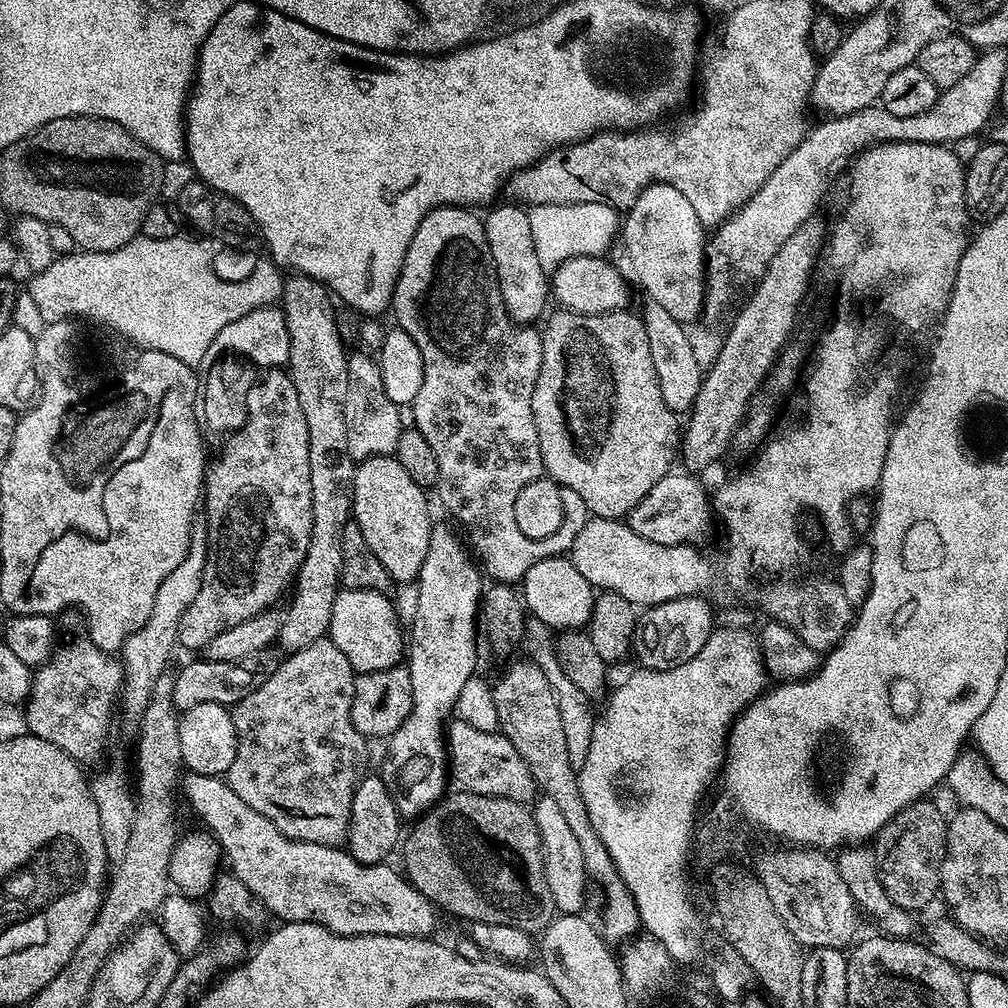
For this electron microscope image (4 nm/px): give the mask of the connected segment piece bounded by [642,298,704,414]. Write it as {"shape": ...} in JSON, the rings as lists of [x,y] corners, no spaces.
{"shape":[[[645,299],[642,319],[646,326],[646,334],[650,338],[650,358],[654,358],[654,374],[658,374],[658,386],[662,386],[662,402],[670,406],[677,414],[689,411],[698,396],[700,384],[704,380],[702,364],[696,357],[696,348],[688,337],[689,330],[683,323],[676,321],[660,303]]]}

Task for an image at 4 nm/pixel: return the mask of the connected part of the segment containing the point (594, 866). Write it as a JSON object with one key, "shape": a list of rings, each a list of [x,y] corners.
{"shape":[[[528,660],[510,665],[492,684],[499,731],[512,743],[514,750],[518,750],[522,762],[526,762],[537,789],[543,795],[554,798],[570,830],[574,830],[574,838],[578,838],[578,847],[582,850],[585,877],[591,883],[593,880],[604,891],[604,913],[600,916],[600,924],[598,922],[599,931],[609,945],[620,946],[641,931],[638,906],[634,906],[634,898],[626,882],[622,882],[610,854],[606,854],[606,846],[602,846],[598,834],[594,834],[594,826],[590,826],[590,816],[586,814],[586,806],[576,781],[578,772],[572,768],[567,753],[556,692],[540,665]]]}

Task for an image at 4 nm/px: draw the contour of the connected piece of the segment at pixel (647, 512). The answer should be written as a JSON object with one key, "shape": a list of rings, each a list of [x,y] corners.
{"shape":[[[676,470],[671,474],[664,476],[662,482],[657,482],[650,494],[646,494],[646,498],[642,498],[642,502],[638,502],[632,510],[628,512],[626,522],[630,526],[630,530],[634,530],[634,534],[642,534],[642,538],[646,538],[650,542],[658,542],[662,546],[674,546],[675,544],[691,544],[695,545],[696,540],[700,540],[708,532],[712,520],[714,524],[714,513],[710,503],[709,489],[704,489],[699,484],[697,477],[692,474],[685,474],[683,471]]]}

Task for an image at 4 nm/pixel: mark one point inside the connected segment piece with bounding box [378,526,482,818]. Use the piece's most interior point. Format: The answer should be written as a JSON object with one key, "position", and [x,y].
{"position":[441,656]}

